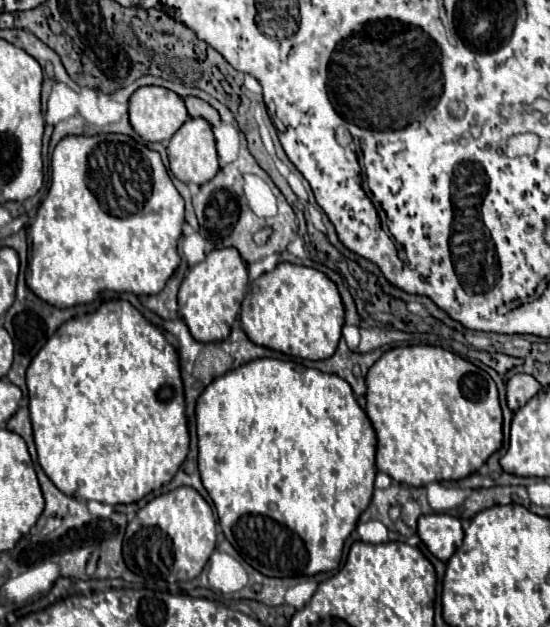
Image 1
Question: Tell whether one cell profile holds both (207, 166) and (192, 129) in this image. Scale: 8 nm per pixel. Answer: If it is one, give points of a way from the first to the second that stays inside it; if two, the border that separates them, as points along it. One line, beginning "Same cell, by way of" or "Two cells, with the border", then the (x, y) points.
Same cell, by way of (204, 167), (200, 153)

